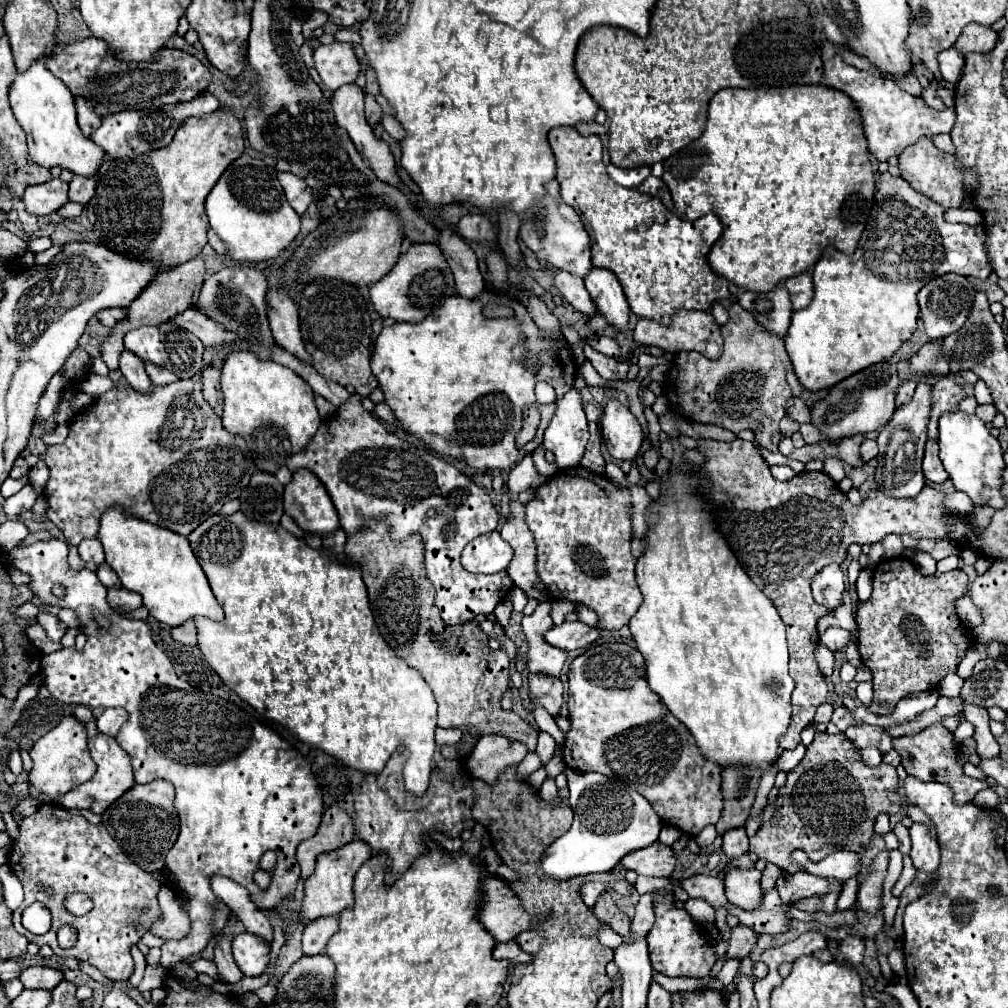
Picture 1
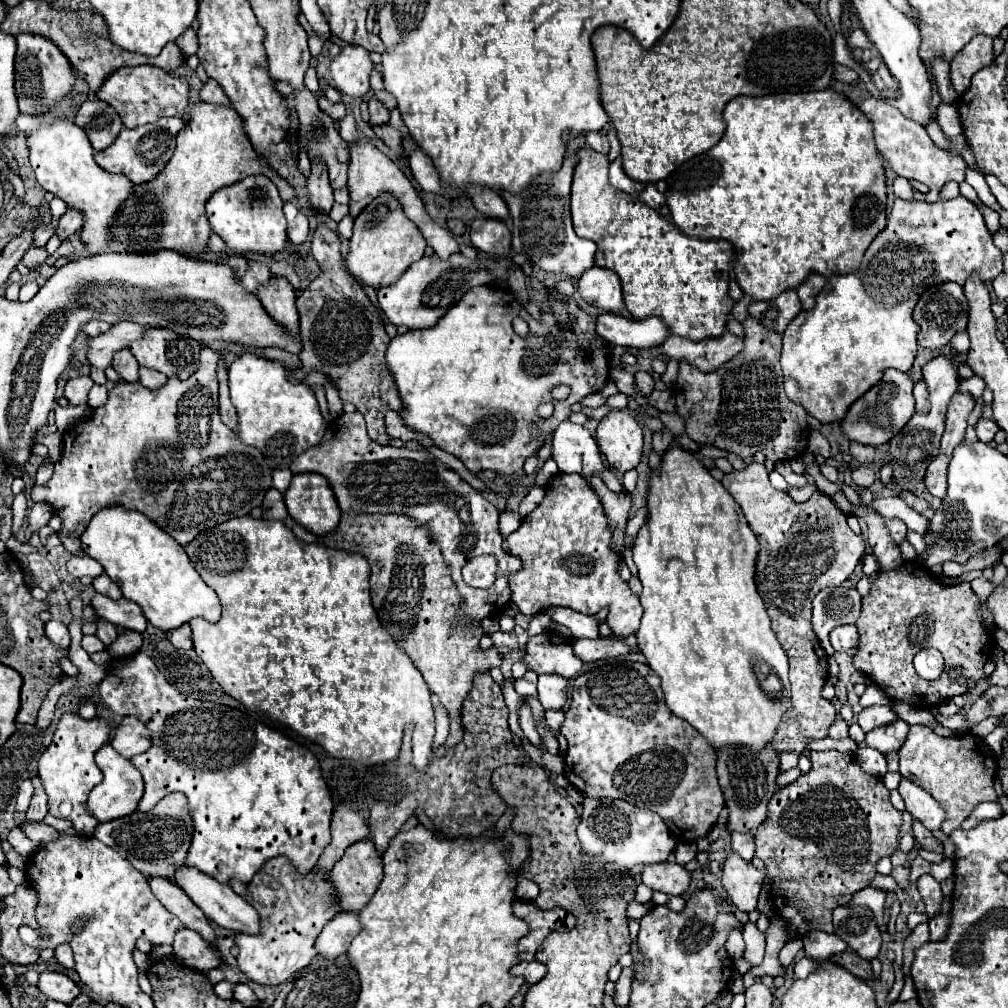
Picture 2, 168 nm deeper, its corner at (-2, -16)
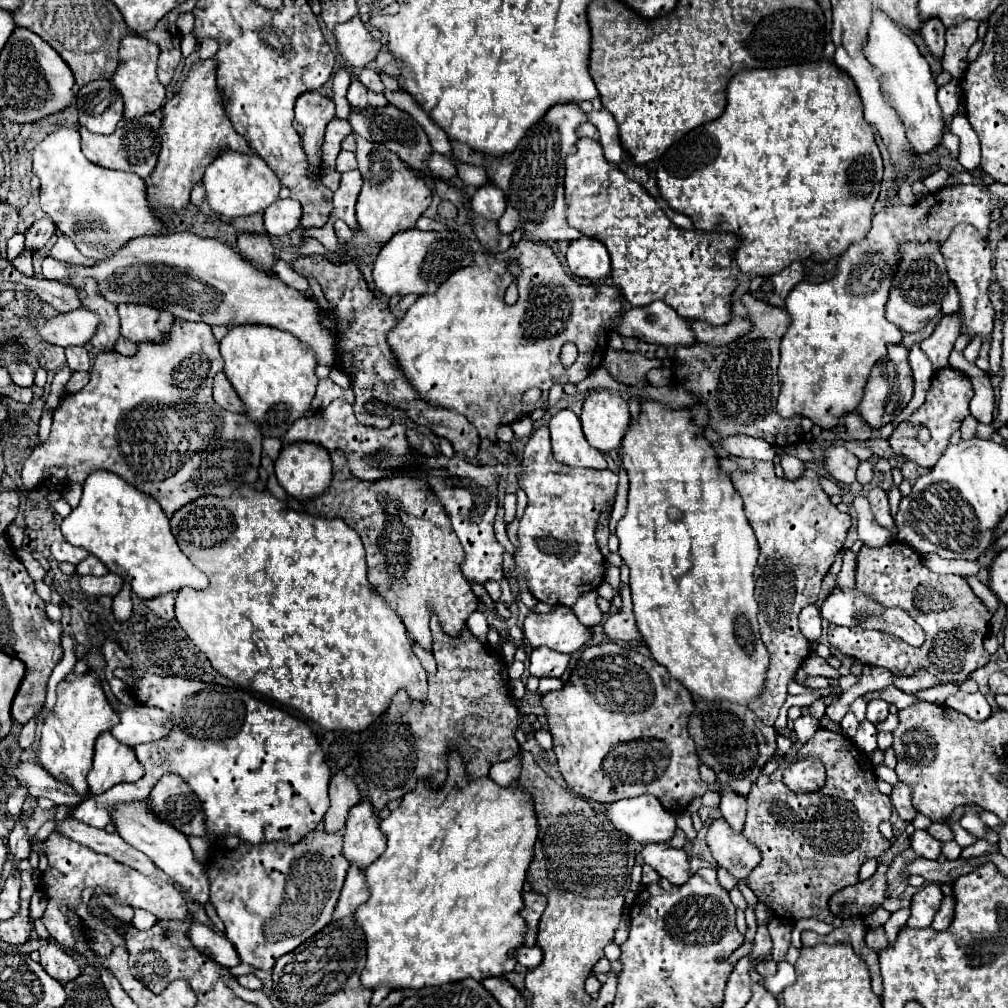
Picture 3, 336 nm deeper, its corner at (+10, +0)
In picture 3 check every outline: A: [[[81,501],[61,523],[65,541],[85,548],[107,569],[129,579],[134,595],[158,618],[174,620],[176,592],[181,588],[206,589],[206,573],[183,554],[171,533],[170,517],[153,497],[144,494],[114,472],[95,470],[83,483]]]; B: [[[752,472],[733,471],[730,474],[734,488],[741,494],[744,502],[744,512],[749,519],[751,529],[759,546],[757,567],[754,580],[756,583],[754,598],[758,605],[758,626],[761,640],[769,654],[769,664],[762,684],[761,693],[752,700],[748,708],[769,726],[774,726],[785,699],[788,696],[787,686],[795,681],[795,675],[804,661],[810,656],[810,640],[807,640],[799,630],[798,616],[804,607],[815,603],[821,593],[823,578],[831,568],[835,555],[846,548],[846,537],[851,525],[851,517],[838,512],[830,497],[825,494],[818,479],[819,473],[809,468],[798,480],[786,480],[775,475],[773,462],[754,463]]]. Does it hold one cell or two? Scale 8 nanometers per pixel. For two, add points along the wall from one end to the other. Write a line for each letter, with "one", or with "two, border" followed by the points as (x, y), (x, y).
A: two, border (175, 593), (167, 591), (161, 595), (151, 596), (144, 601)
B: one

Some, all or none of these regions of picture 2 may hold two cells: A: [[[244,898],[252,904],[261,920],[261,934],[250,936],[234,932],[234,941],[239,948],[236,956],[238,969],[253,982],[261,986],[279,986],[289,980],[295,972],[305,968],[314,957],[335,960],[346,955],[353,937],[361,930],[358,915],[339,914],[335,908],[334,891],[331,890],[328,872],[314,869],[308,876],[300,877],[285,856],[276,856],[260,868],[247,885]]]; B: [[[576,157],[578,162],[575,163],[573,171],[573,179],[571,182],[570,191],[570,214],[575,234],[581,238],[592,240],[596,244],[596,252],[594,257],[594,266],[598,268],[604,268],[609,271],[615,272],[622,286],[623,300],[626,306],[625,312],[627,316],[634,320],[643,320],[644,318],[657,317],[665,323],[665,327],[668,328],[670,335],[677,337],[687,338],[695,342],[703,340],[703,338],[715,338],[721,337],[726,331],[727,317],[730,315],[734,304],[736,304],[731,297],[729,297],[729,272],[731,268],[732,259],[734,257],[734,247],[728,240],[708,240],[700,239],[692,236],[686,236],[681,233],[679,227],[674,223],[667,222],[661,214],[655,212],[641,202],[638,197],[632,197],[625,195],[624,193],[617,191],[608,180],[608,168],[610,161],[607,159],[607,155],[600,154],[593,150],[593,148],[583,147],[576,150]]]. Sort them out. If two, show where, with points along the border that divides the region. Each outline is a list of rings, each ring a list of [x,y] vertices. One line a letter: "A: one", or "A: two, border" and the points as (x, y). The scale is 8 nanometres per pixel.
A: two, border (338, 914), (317, 934), (313, 944), (316, 956)
B: one

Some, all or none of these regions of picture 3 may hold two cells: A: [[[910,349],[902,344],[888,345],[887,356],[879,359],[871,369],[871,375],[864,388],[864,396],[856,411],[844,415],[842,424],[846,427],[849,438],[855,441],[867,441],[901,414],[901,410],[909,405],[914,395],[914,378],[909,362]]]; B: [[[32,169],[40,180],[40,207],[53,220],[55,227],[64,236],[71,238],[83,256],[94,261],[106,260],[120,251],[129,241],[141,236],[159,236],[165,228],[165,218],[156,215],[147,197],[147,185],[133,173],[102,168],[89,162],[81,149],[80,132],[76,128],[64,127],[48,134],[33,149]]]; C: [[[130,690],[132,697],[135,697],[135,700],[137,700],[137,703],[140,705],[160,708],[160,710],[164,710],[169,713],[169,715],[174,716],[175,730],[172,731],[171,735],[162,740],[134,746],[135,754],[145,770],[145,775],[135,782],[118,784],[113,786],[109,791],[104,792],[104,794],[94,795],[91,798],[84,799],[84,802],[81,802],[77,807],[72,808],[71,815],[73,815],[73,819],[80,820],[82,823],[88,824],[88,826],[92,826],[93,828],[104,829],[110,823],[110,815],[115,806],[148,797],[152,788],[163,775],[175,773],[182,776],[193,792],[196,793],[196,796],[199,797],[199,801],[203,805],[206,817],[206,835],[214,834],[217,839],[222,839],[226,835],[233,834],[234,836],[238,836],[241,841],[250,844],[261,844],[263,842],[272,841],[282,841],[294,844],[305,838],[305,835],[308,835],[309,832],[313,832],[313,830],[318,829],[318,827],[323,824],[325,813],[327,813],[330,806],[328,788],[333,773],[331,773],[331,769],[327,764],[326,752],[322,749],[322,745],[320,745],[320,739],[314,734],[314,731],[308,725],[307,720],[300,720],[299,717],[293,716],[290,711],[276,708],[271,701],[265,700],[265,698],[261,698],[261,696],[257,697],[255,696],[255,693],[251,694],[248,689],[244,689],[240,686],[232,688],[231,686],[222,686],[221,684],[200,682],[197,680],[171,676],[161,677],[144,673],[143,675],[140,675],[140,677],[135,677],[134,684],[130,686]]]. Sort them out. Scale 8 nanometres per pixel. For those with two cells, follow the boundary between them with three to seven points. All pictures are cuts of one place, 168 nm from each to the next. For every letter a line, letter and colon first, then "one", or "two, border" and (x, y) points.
A: two, border (856, 410), (865, 421), (876, 432)
B: one
C: one

